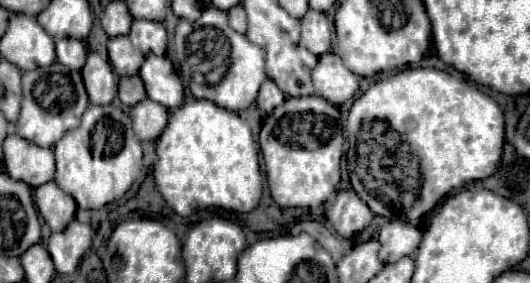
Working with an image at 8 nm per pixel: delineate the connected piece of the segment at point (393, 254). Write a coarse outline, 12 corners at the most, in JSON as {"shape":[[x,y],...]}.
{"shape":[[401,220],[379,230],[379,258],[393,264],[413,256],[423,238]]}

